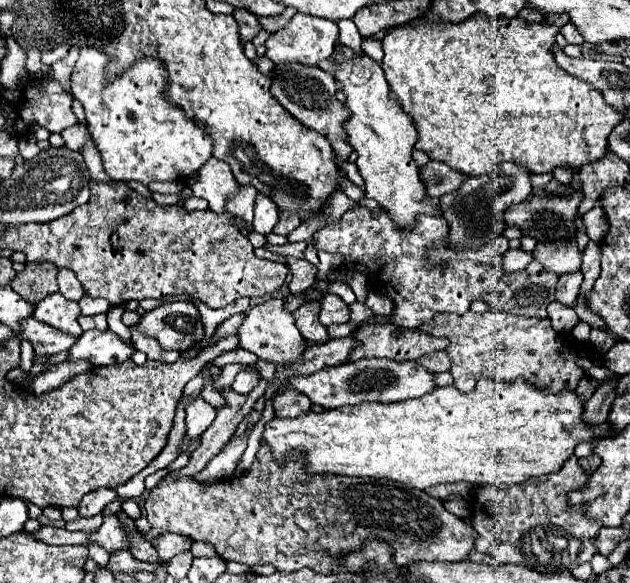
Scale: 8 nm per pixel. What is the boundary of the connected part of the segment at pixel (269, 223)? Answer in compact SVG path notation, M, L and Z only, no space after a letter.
M257 195L255 199L255 209L253 209L253 223L251 223L251 229L255 233L271 233L273 225L277 223L279 219L279 209L277 205L267 197L267 195Z

